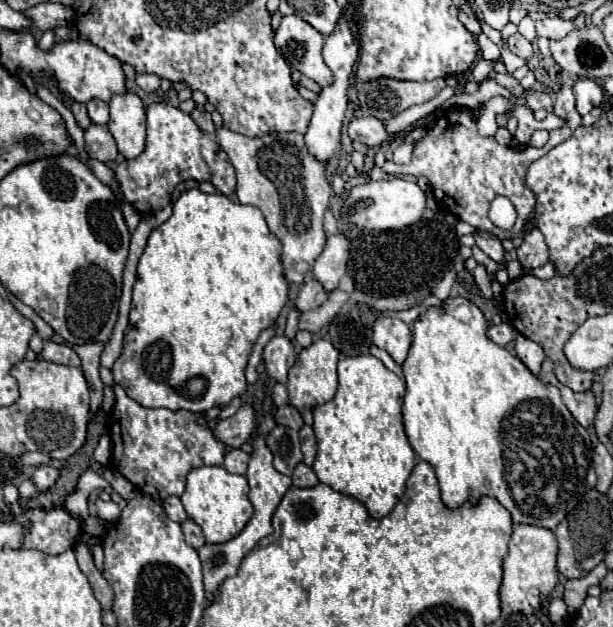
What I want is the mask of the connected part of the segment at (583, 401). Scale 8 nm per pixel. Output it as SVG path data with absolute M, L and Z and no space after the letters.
M539 378L541 382L547 382L547 384L553 384L555 388L561 390L561 398L563 398L563 404L567 406L567 410L573 414L573 418L583 426L591 426L593 424L593 418L595 418L595 412L597 412L597 406L595 406L595 398L591 392L573 392L569 388L565 388L557 378Z

